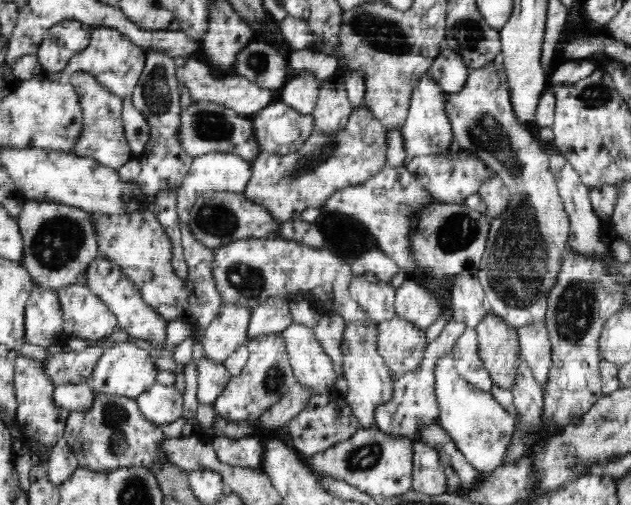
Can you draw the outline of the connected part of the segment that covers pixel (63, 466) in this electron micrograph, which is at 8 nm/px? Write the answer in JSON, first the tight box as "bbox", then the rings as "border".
{"bbox":[41,439,80,486],"border":[[[64,439],[50,449],[46,460],[41,461],[41,464],[46,466],[51,483],[57,486],[60,486],[63,481],[67,481],[69,475],[80,467],[78,459]]]}

